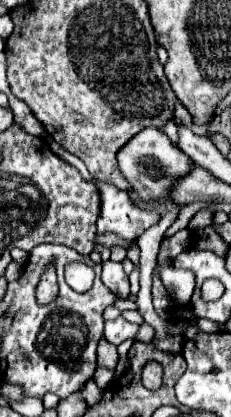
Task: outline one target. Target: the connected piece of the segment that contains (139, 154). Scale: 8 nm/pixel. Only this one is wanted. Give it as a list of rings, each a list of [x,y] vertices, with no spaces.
[[[144,128],[144,132],[136,134],[120,152],[118,152],[118,166],[120,172],[126,176],[126,180],[134,186],[134,192],[142,198],[164,198],[168,202],[168,192],[172,184],[180,178],[186,176],[186,172],[192,170],[190,158],[172,146],[170,138],[156,130],[156,128]]]

